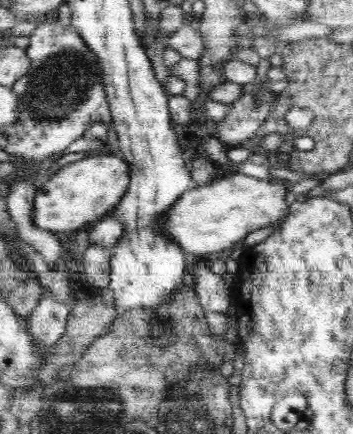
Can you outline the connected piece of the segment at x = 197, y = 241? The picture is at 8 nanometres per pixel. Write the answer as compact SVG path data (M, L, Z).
M240 173L220 176L210 185L185 191L161 220L161 233L175 241L191 260L236 252L248 233L271 223L276 229L288 217L290 207L286 204L286 195L290 188L290 183L279 179L264 181Z

